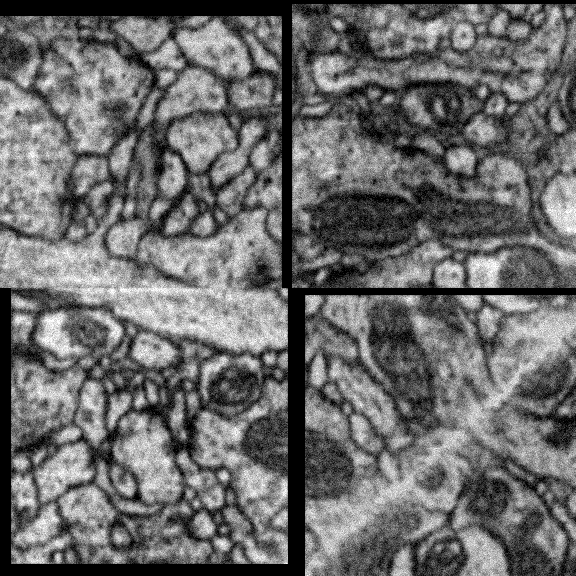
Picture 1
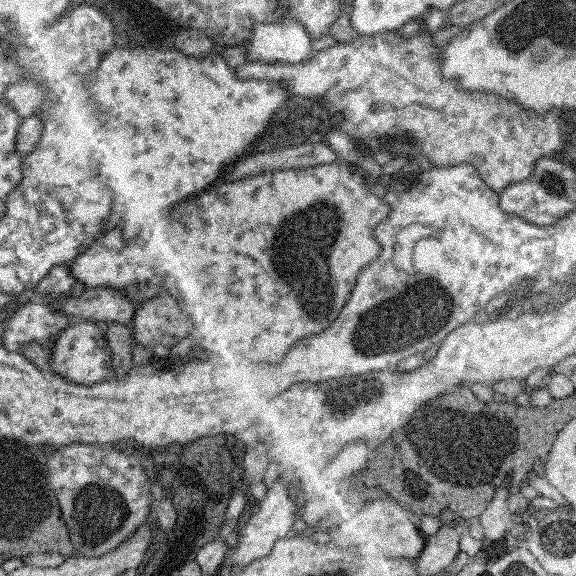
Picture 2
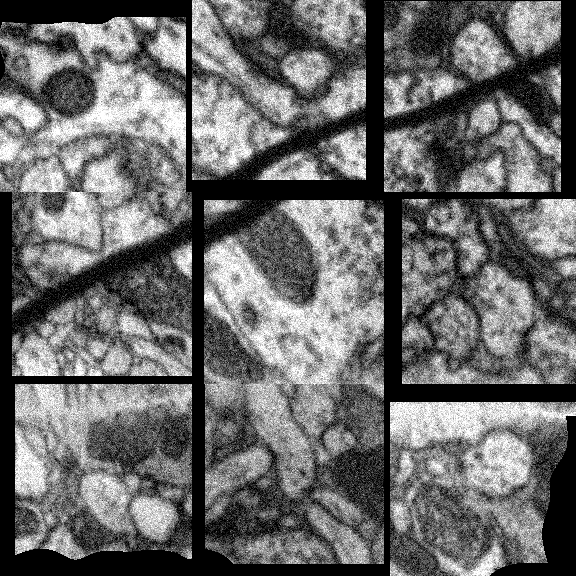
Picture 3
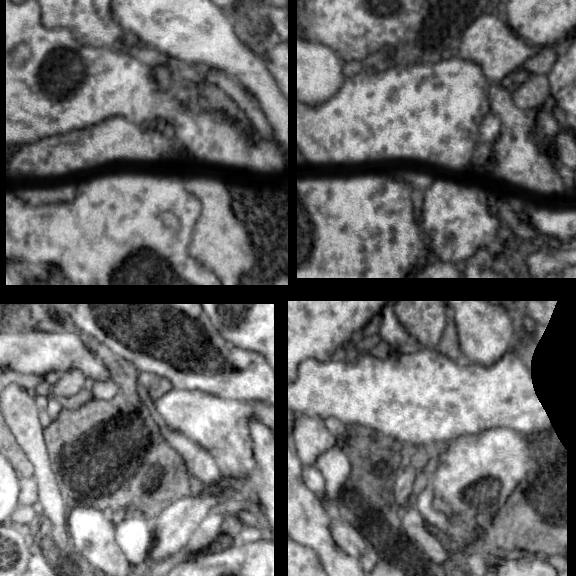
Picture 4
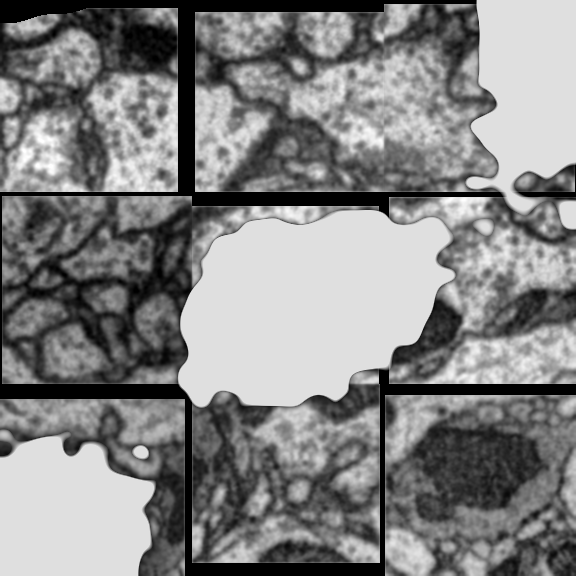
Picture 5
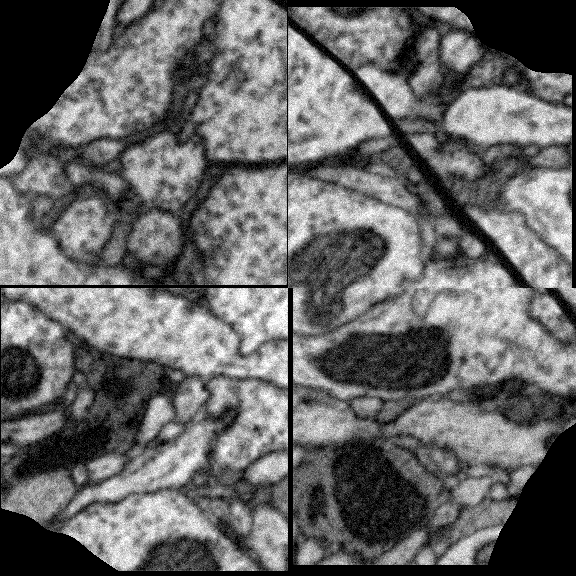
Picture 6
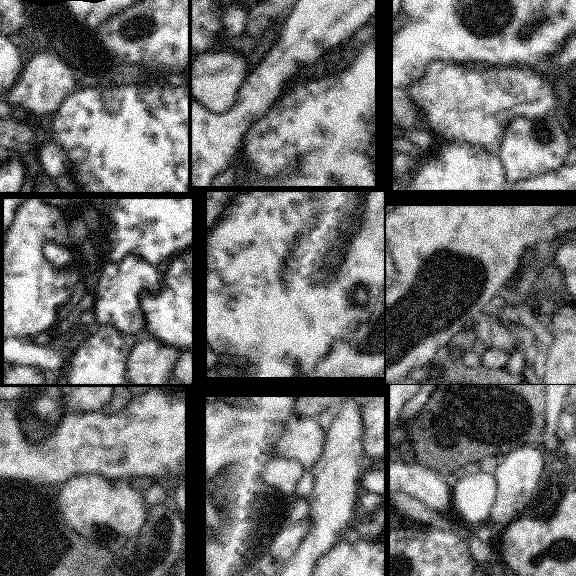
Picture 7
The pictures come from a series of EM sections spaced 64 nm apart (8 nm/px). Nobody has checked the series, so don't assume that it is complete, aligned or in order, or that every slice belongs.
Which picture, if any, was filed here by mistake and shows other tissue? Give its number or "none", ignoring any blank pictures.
1

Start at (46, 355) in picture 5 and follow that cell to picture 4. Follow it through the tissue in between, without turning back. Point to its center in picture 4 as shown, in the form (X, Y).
(484, 332)

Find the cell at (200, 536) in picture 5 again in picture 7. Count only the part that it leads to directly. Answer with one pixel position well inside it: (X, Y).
(286, 543)

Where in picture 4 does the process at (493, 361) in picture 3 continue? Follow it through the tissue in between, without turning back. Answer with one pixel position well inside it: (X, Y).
(447, 346)

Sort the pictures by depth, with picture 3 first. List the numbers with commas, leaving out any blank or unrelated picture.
3, 7, 4, 6, 2, 5

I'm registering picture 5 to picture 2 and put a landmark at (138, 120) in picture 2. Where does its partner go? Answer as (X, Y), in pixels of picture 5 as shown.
(130, 137)

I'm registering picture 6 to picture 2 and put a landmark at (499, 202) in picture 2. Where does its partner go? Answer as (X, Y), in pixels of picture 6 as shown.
(531, 300)

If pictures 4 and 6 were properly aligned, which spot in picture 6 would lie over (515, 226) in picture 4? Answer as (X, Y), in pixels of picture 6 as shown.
(113, 153)

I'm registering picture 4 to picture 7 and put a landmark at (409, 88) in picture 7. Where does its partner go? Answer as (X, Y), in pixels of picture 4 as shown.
(150, 146)

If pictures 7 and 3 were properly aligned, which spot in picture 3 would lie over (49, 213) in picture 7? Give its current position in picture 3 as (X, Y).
(490, 136)

